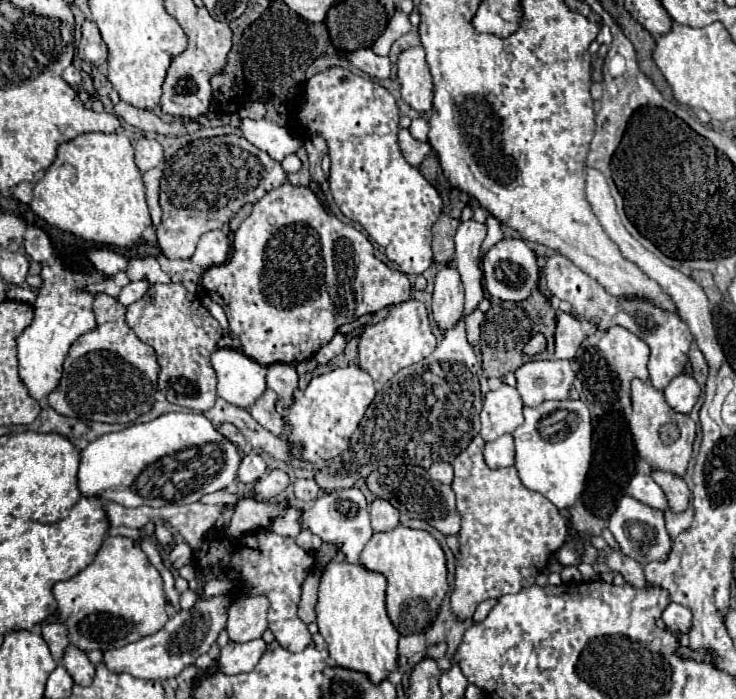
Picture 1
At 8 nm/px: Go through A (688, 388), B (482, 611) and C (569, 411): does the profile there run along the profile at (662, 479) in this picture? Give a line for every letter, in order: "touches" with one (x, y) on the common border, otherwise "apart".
A: apart
B: apart
C: apart

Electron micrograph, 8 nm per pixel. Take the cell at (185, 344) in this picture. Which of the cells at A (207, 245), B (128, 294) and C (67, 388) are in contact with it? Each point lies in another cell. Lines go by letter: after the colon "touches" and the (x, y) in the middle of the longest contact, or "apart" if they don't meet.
A: apart
B: touches (139, 298)
C: touches (145, 343)

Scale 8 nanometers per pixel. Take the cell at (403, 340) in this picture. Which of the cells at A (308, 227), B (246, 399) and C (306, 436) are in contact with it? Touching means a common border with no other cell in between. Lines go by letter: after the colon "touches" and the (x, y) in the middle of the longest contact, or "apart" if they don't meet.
A: touches (402, 303)
B: apart
C: touches (366, 372)

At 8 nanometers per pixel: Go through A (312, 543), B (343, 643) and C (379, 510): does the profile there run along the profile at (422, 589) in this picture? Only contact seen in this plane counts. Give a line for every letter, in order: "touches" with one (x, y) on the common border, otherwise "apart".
A: apart
B: touches (384, 595)
C: touches (388, 530)

